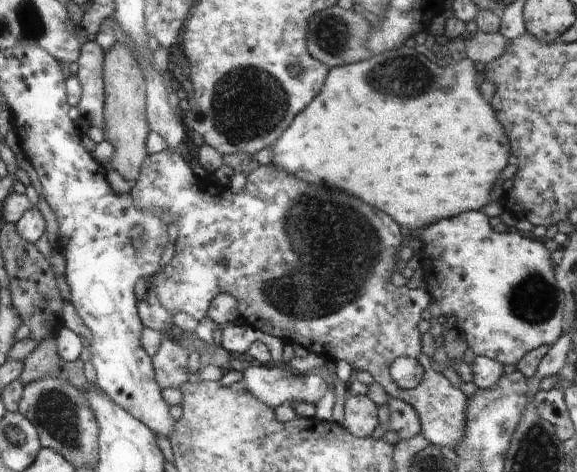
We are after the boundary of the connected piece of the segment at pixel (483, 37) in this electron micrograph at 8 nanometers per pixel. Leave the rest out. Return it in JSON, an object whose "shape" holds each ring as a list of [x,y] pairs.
{"shape":[[[478,30],[474,35],[467,35],[464,44],[467,57],[481,68],[501,57],[510,41],[500,32],[486,34]]]}

